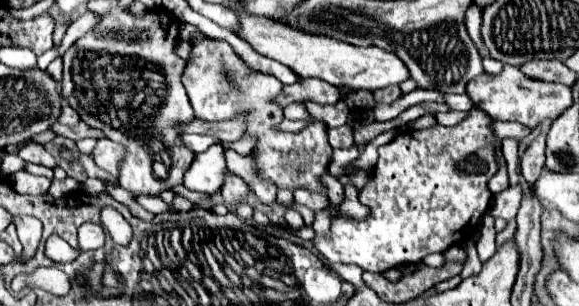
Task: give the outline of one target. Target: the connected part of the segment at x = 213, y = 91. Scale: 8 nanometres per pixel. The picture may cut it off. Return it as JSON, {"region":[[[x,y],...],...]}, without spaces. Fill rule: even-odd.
{"region":[[[200,30],[190,38],[192,58],[186,64],[182,74],[182,84],[190,98],[196,118],[208,122],[224,122],[232,120],[238,114],[250,110],[245,119],[245,134],[257,137],[252,151],[256,164],[256,174],[262,180],[272,180],[278,190],[298,190],[304,188],[308,192],[326,194],[328,188],[322,184],[322,176],[328,172],[328,164],[332,160],[332,146],[328,144],[328,126],[320,120],[310,122],[300,132],[282,132],[276,126],[284,120],[284,110],[276,102],[282,94],[284,84],[272,76],[252,70],[226,40],[216,40]]]}

